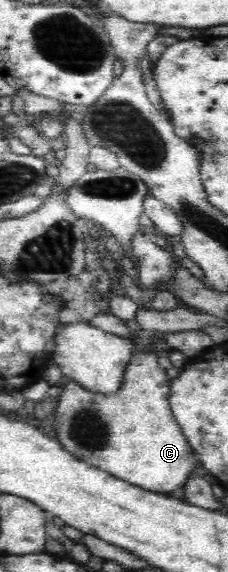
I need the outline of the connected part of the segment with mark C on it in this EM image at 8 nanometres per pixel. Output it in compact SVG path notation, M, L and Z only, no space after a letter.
M142 342L128 361L123 381L115 393L95 393L94 390L85 389L75 380L71 380L58 396L51 421L55 421L55 435L59 443L77 459L95 465L99 469L105 469L115 477L143 487L149 492L157 491L159 494L168 495L177 487L186 485L197 467L198 456L171 411L170 379L167 377L166 369L159 366L157 358L156 345Z

